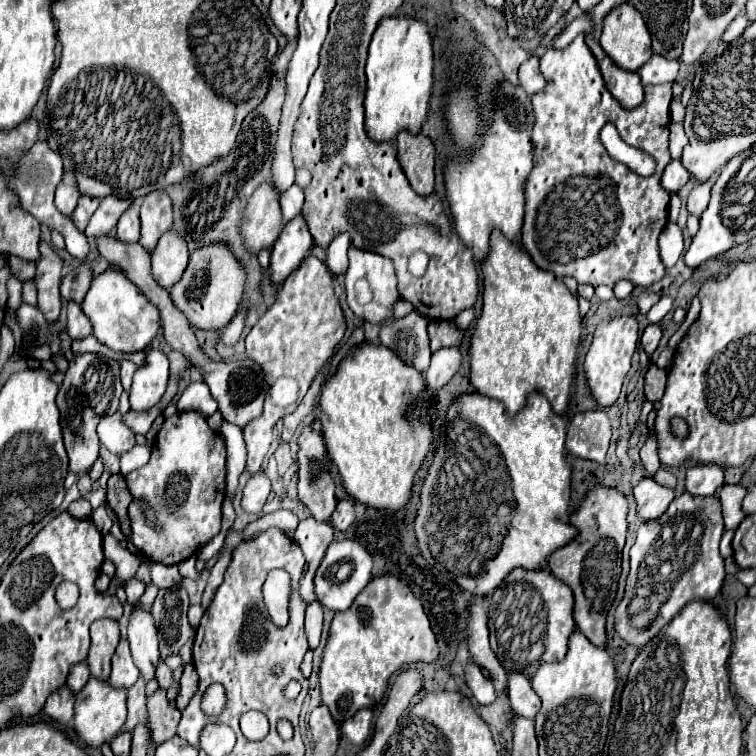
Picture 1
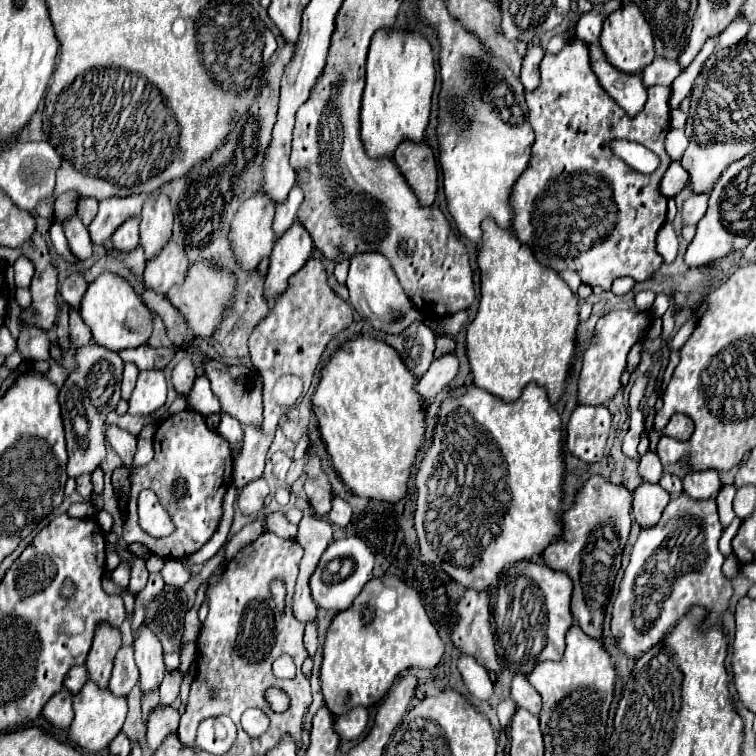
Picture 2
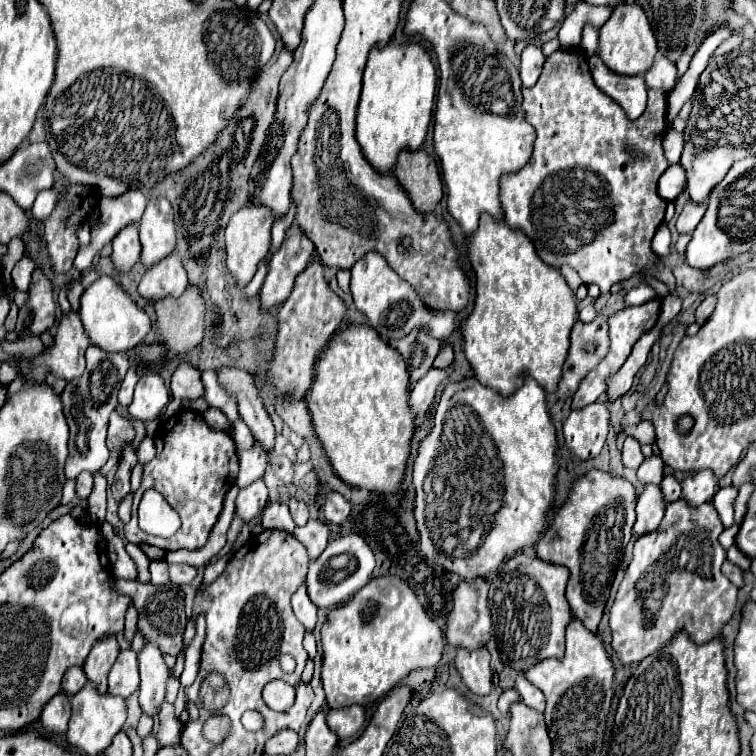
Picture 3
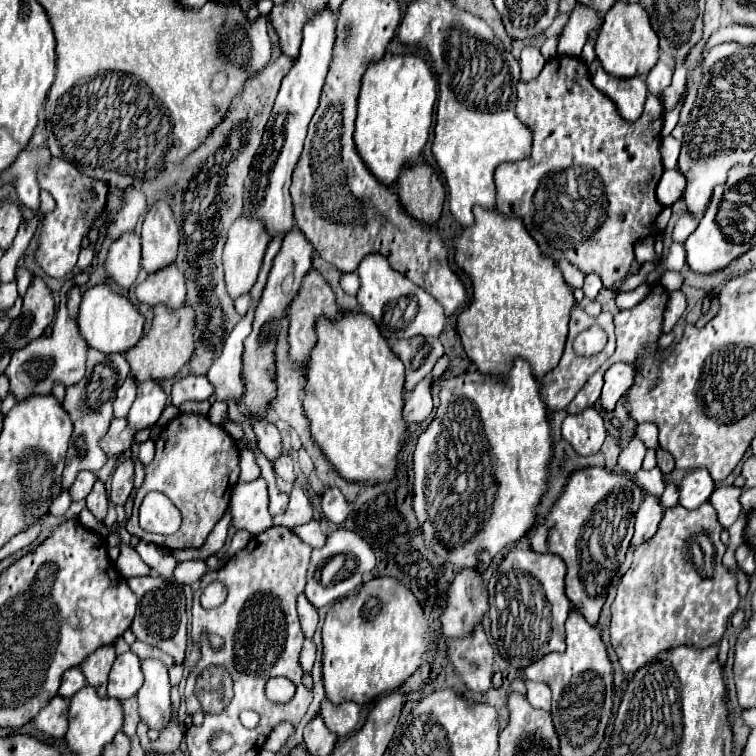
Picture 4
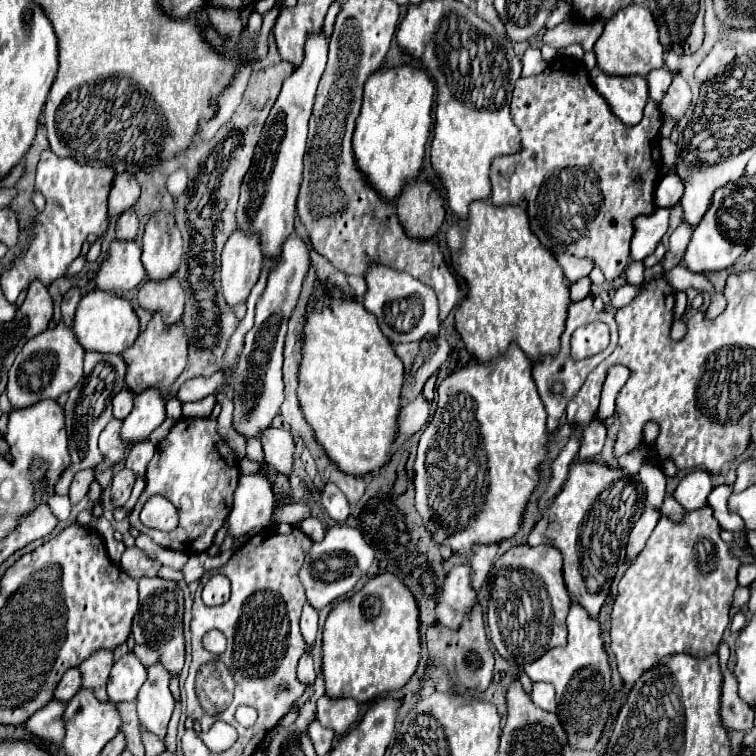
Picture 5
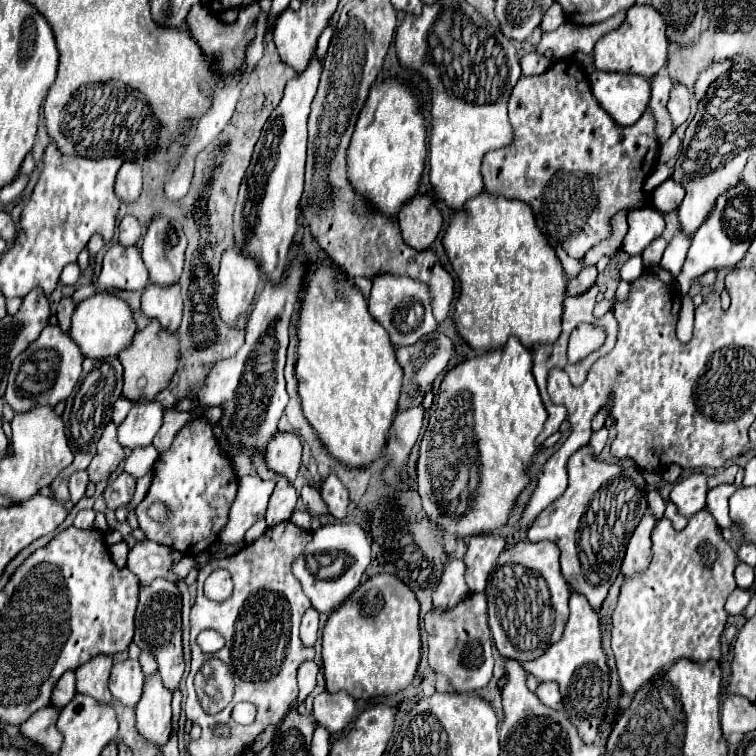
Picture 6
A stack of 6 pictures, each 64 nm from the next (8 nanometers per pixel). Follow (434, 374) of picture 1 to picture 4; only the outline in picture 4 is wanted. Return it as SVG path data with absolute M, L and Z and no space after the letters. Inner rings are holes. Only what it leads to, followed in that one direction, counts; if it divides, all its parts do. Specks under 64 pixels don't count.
M428 376L414 388L414 392L408 394L408 400L404 404L404 420L408 426L422 424L430 416L430 412L434 408L430 390L432 390L432 386L430 386L430 376Z

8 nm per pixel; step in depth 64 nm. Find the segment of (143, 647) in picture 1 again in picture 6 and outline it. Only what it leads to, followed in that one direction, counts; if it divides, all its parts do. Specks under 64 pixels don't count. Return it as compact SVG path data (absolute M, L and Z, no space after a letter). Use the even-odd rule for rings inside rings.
M160 674L146 678L142 700L136 706L136 730L146 744L164 746L170 738L172 726L172 694L160 684Z

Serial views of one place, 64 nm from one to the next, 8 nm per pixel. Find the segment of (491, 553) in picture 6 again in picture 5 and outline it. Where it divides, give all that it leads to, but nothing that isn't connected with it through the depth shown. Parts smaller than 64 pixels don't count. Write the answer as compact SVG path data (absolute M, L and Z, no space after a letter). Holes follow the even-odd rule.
M474 544L472 556L470 556L470 572L472 572L472 588L480 592L482 584L488 578L488 572L494 564L494 558L498 554L498 544Z

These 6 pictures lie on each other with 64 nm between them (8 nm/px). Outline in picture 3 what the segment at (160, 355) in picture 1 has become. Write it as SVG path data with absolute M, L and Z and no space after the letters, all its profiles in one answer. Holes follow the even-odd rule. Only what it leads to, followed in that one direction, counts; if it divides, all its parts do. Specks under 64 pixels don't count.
M148 372L140 376L134 392L134 400L128 408L130 418L148 422L156 420L162 408L168 404L168 390L164 386L164 380L156 372Z

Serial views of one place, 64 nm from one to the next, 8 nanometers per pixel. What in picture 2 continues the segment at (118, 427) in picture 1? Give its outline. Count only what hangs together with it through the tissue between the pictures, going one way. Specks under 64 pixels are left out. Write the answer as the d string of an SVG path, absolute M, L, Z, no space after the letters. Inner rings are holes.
M106 426L106 442L114 448L114 452L122 458L124 466L130 470L132 468L132 458L136 452L136 436L132 436L126 430Z

